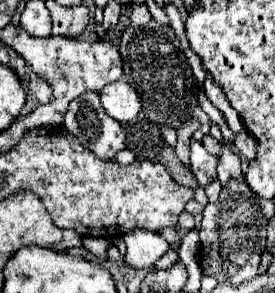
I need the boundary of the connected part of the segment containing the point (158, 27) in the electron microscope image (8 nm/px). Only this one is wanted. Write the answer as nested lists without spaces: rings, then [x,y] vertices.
[[[154,20],[144,28],[126,28],[118,44],[124,62],[124,78],[140,94],[144,112],[148,112],[152,122],[168,124],[172,128],[180,128],[186,120],[190,120],[198,106],[196,80],[178,46],[180,42],[174,36],[174,30]]]

